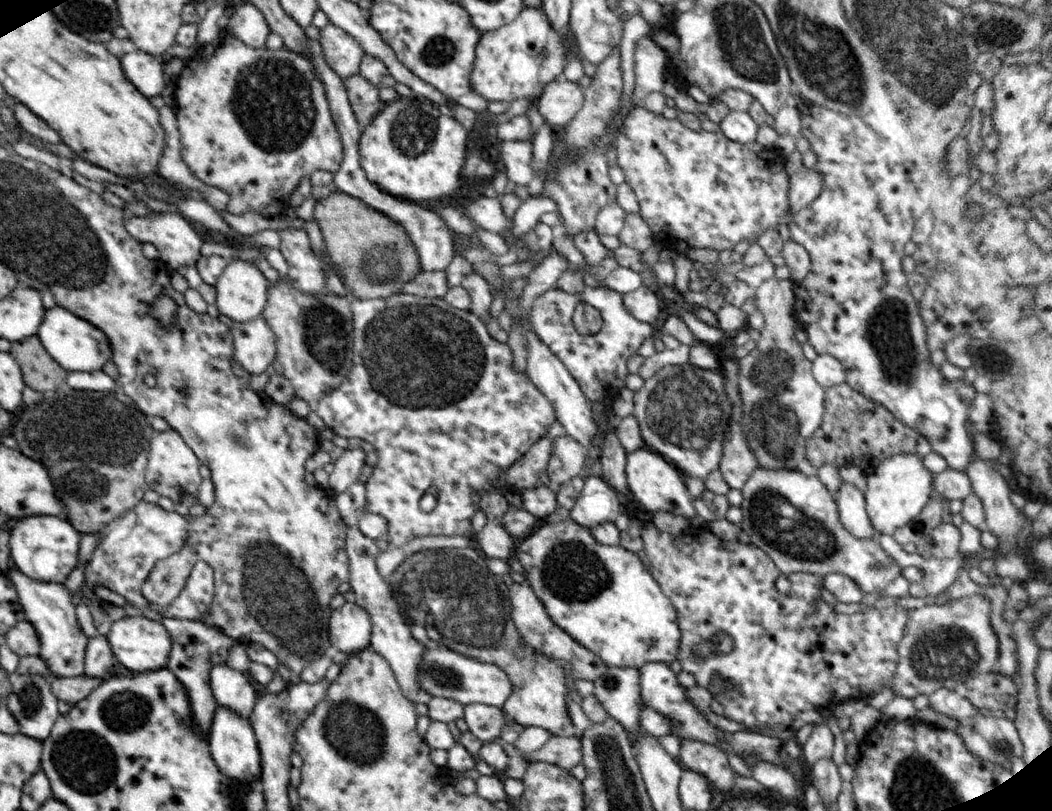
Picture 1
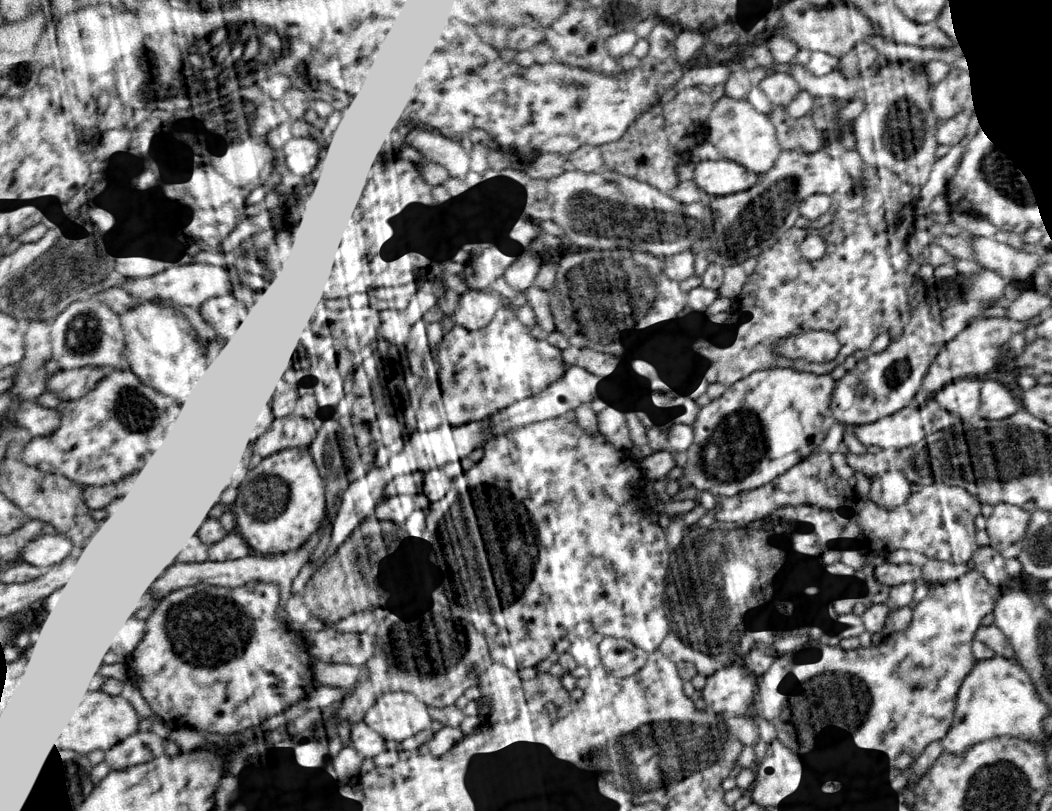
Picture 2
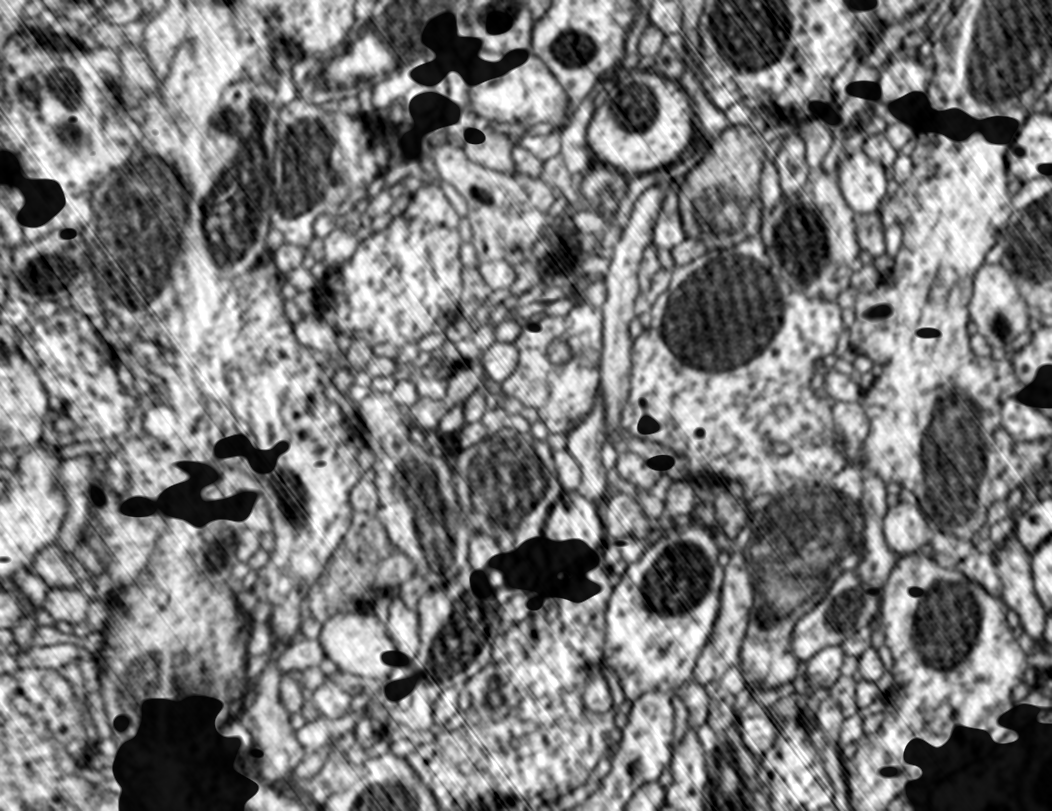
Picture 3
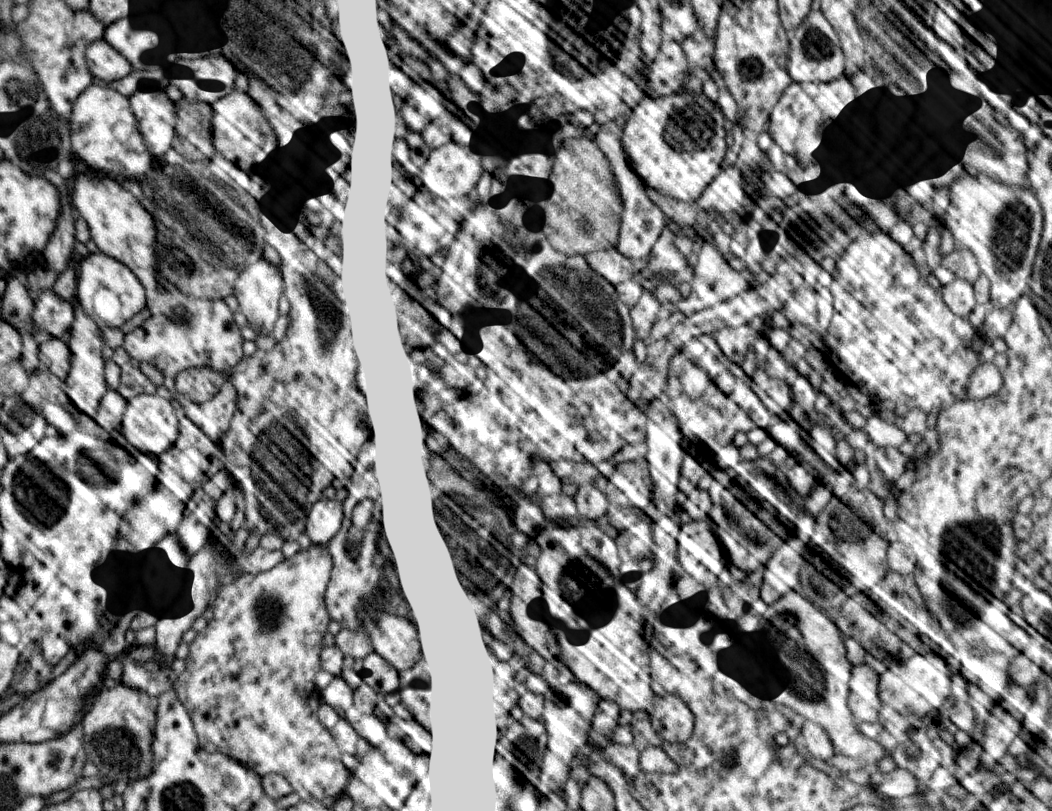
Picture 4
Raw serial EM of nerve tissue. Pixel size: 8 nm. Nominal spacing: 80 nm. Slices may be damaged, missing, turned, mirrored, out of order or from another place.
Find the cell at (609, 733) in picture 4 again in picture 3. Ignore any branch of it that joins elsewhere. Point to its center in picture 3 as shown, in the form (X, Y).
(644, 751)

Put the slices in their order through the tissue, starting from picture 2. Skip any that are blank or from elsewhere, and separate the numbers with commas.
2, 3, 1, 4

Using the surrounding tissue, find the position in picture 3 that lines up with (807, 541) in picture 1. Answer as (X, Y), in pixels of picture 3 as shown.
(451, 647)

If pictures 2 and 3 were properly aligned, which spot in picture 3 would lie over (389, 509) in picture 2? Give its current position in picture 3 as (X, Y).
(672, 228)

